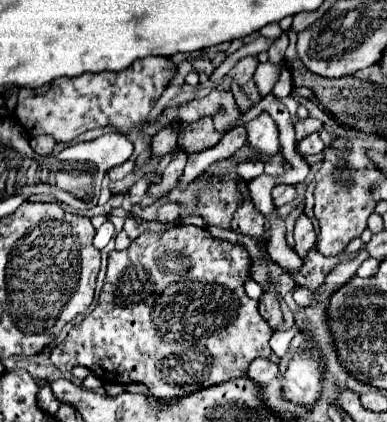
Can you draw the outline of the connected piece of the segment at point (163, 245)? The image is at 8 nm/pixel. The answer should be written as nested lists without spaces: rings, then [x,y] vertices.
[[[178,225],[170,231],[164,233],[142,233],[138,239],[132,241],[132,245],[124,251],[112,251],[108,255],[108,269],[106,269],[106,279],[104,279],[104,287],[102,293],[98,297],[98,305],[96,309],[86,315],[86,319],[76,325],[68,337],[54,347],[50,359],[58,369],[66,369],[70,371],[76,365],[84,365],[86,369],[90,369],[98,379],[102,379],[104,383],[120,383],[120,385],[128,385],[128,383],[144,383],[148,387],[148,391],[156,397],[174,397],[182,391],[184,385],[196,385],[196,387],[212,387],[212,385],[220,385],[224,381],[236,379],[236,377],[244,377],[248,365],[256,359],[256,357],[272,357],[272,349],[268,345],[274,329],[266,323],[266,319],[258,313],[258,301],[250,299],[244,291],[244,279],[250,275],[250,257],[248,251],[242,249],[240,245],[232,245],[228,241],[220,241],[210,237],[210,233],[202,227],[194,227],[194,225]]]

